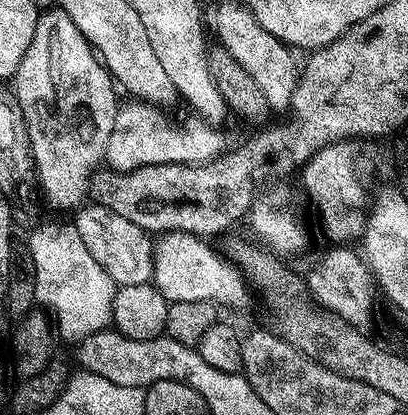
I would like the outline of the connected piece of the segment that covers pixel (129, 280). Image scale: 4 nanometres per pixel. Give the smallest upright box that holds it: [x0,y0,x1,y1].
[74,205,152,287]

